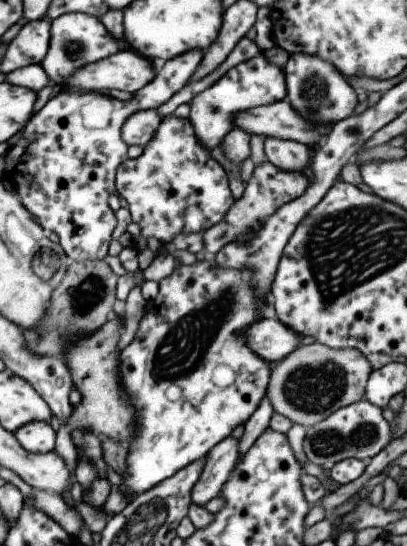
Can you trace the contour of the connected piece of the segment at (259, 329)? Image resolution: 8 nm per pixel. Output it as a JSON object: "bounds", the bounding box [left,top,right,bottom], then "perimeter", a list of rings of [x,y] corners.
{"bounds":[247,314,301,362],"perimeter":[[[271,314],[259,318],[247,328],[249,346],[253,346],[257,356],[261,356],[265,362],[281,361],[298,348],[301,339],[297,332],[281,324]]]}

